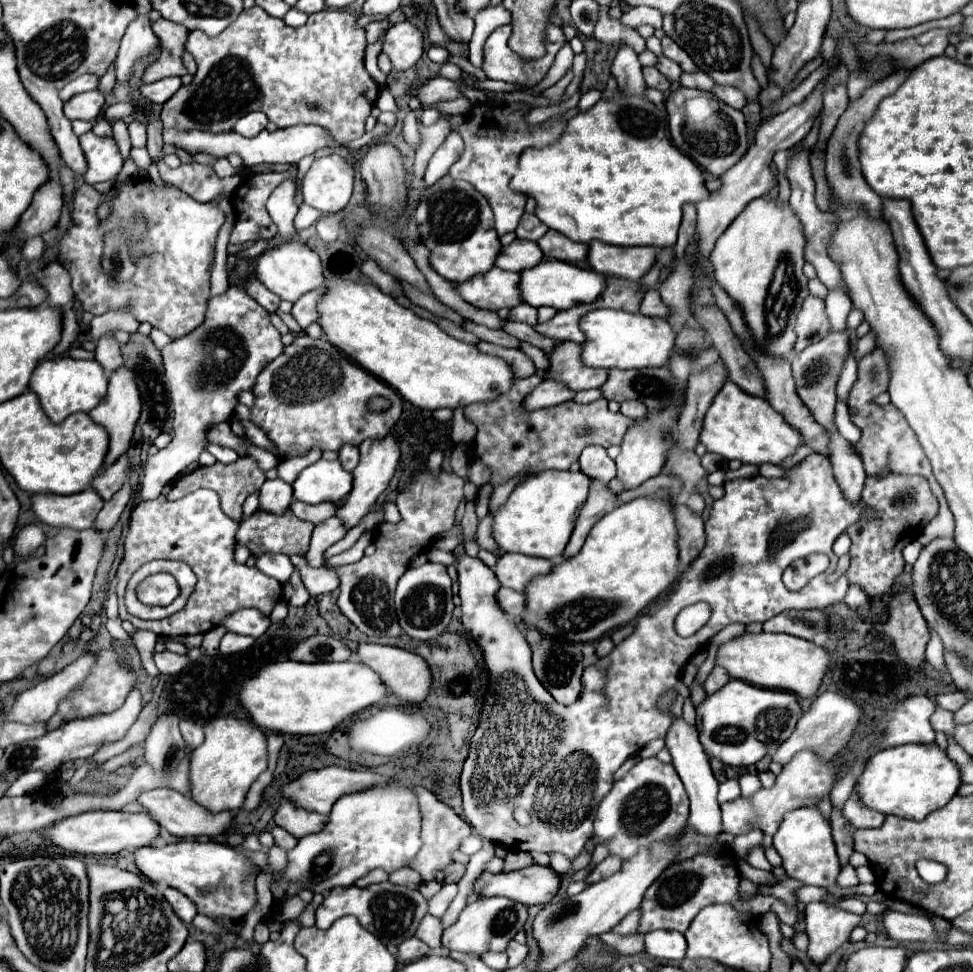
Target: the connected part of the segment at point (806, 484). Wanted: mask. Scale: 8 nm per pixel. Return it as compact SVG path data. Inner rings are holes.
M808 456L786 478L736 478L726 482L724 490L724 498L716 500L710 510L710 518L706 522L706 546L700 552L700 558L684 566L680 572L682 578L672 584L670 592L660 602L652 604L646 614L638 616L636 630L624 642L620 642L606 658L598 658L584 670L580 698L570 706L558 704L534 676L530 644L526 642L522 630L506 618L506 614L500 610L500 604L496 602L496 592L500 590L496 574L478 558L470 558L464 554L458 560L456 568L462 600L462 626L466 636L470 636L480 646L484 654L484 666L488 670L488 692L484 696L480 722L470 740L470 752L460 776L464 820L484 840L490 840L506 848L508 852L560 852L566 858L574 860L584 850L586 842L594 836L594 812L600 804L600 798L604 798L604 794L608 794L608 790L612 788L614 772L632 754L638 754L646 742L664 738L666 730L672 724L672 718L682 714L682 702L690 690L682 684L680 672L692 654L708 646L710 638L728 624L766 622L768 618L784 610L822 610L846 596L846 576L840 576L834 584L828 584L826 580L836 570L838 560L832 552L832 544L848 526L860 522L864 516L866 520L872 520L876 518L876 514L872 514L872 510L868 510L864 502L850 504L848 500L844 500L844 494L832 474L832 464L826 456ZM816 552L822 552L830 558L830 568L812 578L802 590L790 592L782 582L782 572L794 560L806 558L808 554ZM700 600L710 604L712 618L694 636L678 636L674 630L674 618L682 608ZM668 690L676 690L678 696L672 710L662 712L658 710L658 698ZM532 762L538 762L542 766L538 770L532 770ZM516 806L528 810L532 818L528 826L520 826L514 820Z

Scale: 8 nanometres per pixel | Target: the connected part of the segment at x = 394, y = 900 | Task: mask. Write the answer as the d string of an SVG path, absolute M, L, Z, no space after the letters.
M392 882L370 884L366 888L336 886L336 890L330 890L326 894L324 902L316 908L316 926L318 928L330 928L336 918L342 918L346 914L356 916L358 922L364 928L370 928L370 932L382 944L396 944L398 946L406 938L414 936L422 918L428 914L428 902L426 902L426 898L422 896L420 890L398 886L398 884L392 884Z

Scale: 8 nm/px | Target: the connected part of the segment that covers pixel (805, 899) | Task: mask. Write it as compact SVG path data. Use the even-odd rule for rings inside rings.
M802 886L796 892L796 898L798 898L798 904L808 904L808 902L814 902L814 900L824 900L830 894L832 892L830 890L824 890L824 888L808 888L808 886Z

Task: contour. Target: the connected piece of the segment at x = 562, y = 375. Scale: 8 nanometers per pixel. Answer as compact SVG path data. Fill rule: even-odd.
M564 342L554 354L550 354L550 370L548 378L564 382L570 390L580 392L588 388L600 388L608 380L608 372L604 368L590 368L580 362L582 344Z

